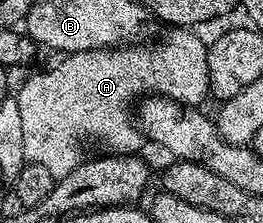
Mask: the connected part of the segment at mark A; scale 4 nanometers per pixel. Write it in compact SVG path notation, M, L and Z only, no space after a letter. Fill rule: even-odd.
M170 27L165 31L167 33L155 49L145 49L144 46L138 45L142 43L134 43L129 47L68 53L59 60L62 62L55 69L50 69L47 73L32 74L16 91L27 162L45 167L46 170L52 171L52 175L57 179L68 175L68 171L75 169L84 159L82 141L99 141L115 154L134 155L139 152L138 148L144 145L144 134L138 128L135 114L132 112L139 99L157 95L172 99L181 105L201 106L201 101L211 96L207 42L202 42L194 34L197 32L186 27Z

